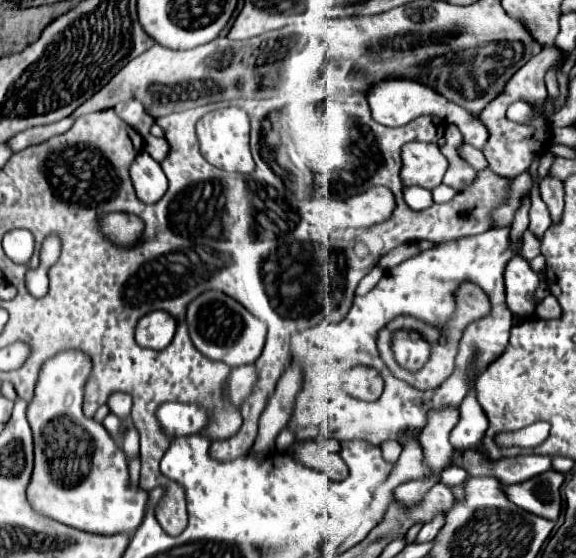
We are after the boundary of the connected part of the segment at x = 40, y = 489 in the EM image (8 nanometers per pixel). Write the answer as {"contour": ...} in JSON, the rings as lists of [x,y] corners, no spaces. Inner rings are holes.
{"contour":[[[67,351],[45,363],[35,397],[27,407],[27,421],[35,443],[35,467],[27,487],[31,507],[39,515],[81,531],[101,535],[133,533],[143,521],[149,493],[133,487],[139,483],[139,457],[129,459],[127,471],[123,449],[115,445],[101,423],[87,419],[81,411],[83,385],[91,373],[89,357],[79,351]],[[79,363],[87,363],[87,367]]]}

